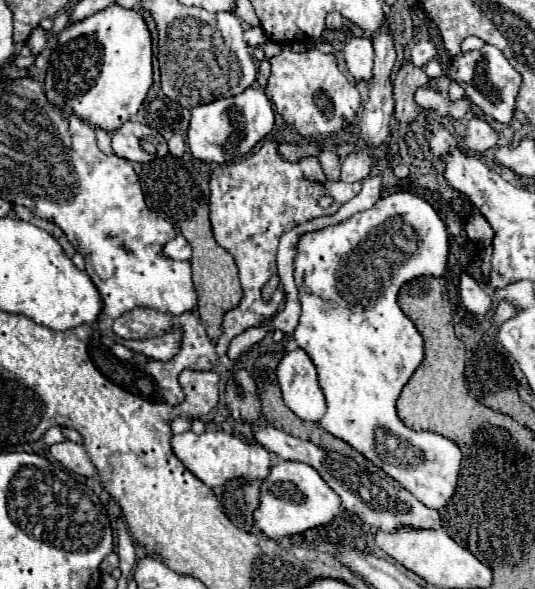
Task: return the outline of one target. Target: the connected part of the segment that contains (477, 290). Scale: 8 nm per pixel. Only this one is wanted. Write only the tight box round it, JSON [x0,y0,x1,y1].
[459,276,493,314]

